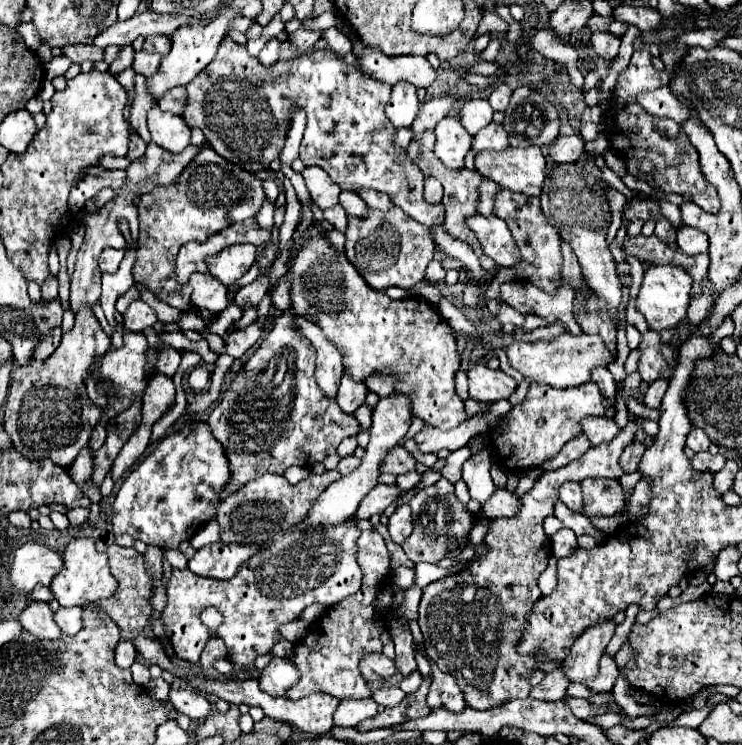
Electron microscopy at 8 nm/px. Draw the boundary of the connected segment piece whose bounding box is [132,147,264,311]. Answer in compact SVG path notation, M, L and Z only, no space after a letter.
M210 147L202 149L180 173L170 187L156 187L150 195L140 197L140 249L132 269L138 285L144 285L160 301L186 311L190 293L180 293L182 285L176 281L176 255L178 249L190 241L202 241L228 227L228 221L244 221L258 213L264 201L262 181L246 169L222 159Z

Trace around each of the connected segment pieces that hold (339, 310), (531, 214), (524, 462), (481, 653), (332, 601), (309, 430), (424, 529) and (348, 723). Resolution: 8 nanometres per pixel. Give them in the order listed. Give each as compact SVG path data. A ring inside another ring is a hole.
M324 235L308 237L290 261L290 301L296 315L316 323L326 339L342 353L344 369L354 381L364 381L372 373L386 373L396 377L394 393L402 393L412 403L412 415L424 419L428 425L438 429L454 429L468 419L462 399L454 391L454 375L460 367L456 351L456 339L450 325L436 311L436 307L424 297L390 299L382 291L374 291L344 253L338 253Z
M500 189L496 193L496 203L494 203L494 215L498 215L506 225L510 227L510 233L520 249L522 263L514 267L514 275L520 281L528 281L536 285L540 291L554 295L560 287L560 271L562 271L562 253L560 253L560 235L554 231L550 223L546 223L546 217L542 215L540 209L540 199L514 193L510 189Z
M590 381L574 388L555 389L532 383L522 405L512 407L510 415L502 419L498 431L492 431L492 441L500 453L502 465L512 471L526 467L540 467L546 459L554 457L562 445L580 435L580 421L588 415L606 415L604 399L598 387Z
M630 421L620 433L606 443L600 443L592 447L582 459L568 463L562 469L546 471L536 481L536 485L522 497L522 509L518 515L510 519L494 519L490 533L484 537L484 543L490 547L490 553L482 555L478 561L474 561L466 571L454 577L438 579L424 587L424 595L420 601L420 617L418 625L424 635L424 647L430 659L436 661L440 671L454 675L458 687L464 693L464 699L474 709L492 709L502 705L506 699L526 699L530 695L530 683L528 677L540 663L540 659L530 659L524 655L518 655L514 651L514 643L518 643L520 635L524 633L526 619L530 617L530 611L534 607L534 601L542 597L538 589L538 577L548 565L550 555L550 539L546 537L542 529L542 521L552 515L554 503L558 499L558 489L562 483L576 481L580 483L586 477L606 477L606 479L620 479L622 469L618 465L618 459L628 443L632 443L636 435L636 423Z
M350 517L338 525L308 527L306 531L294 531L272 541L226 581L194 575L190 569L172 569L164 621L176 655L198 665L204 645L214 635L226 643L228 661L250 667L258 655L266 655L280 641L278 627L298 619L304 607L312 603L332 607L360 589L362 571L356 563L358 537L360 529L356 527L356 519ZM206 607L216 607L224 617L216 633L200 621L200 613Z
M290 311L282 313L274 325L268 337L260 343L260 347L254 351L254 355L244 363L244 367L236 373L230 387L224 391L222 401L214 407L214 411L208 417L208 427L214 439L220 441L220 445L226 451L228 467L230 467L230 481L218 493L218 499L226 499L240 487L244 487L248 481L256 479L264 473L284 475L284 471L292 465L298 467L310 467L314 463L324 463L325 469L336 467L340 457L336 453L336 447L342 439L352 437L358 433L358 423L354 415L346 415L340 411L336 401L326 399L322 391L318 391L314 369L316 369L316 351L310 345L310 341L294 327L290 321Z
M442 477L434 485L420 489L412 497L410 507L412 507L414 531L406 539L406 543L402 545L402 549L410 561L414 561L414 563L420 563L420 561L438 563L438 561L442 561L450 553L450 549L448 549L450 539L456 539L458 547L468 547L468 543L470 543L468 535L470 535L470 529L474 523L474 515L466 509L464 503L460 503L456 499L454 485L448 479Z
M344 699L340 701L336 713L334 713L334 725L336 727L356 727L360 721L370 719L378 713L378 705L374 699Z

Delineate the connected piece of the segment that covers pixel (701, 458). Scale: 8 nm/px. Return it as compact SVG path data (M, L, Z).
M696 453L690 457L690 465L696 471L720 471L726 463L726 457L722 455L710 455L710 453Z

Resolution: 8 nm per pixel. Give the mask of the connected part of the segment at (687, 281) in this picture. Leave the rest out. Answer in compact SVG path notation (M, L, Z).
M654 265L644 273L644 281L636 299L636 309L644 315L648 327L654 331L676 327L686 317L690 305L690 289L692 279L690 275L686 275L684 269L674 265Z

